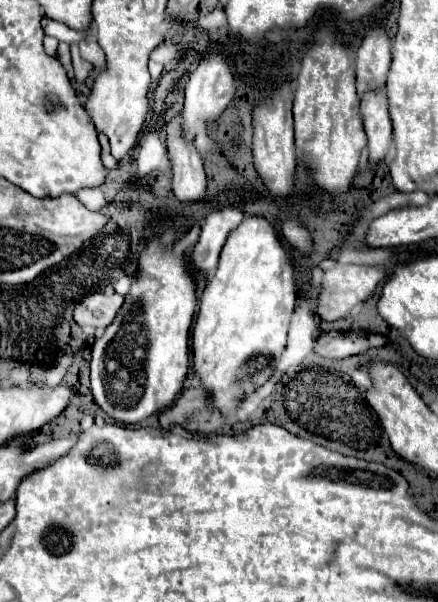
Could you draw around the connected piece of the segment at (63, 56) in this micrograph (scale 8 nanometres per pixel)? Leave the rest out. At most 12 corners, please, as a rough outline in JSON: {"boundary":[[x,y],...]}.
{"boundary":[[60,44],[58,60],[64,64],[68,76],[74,76],[68,44]]}

